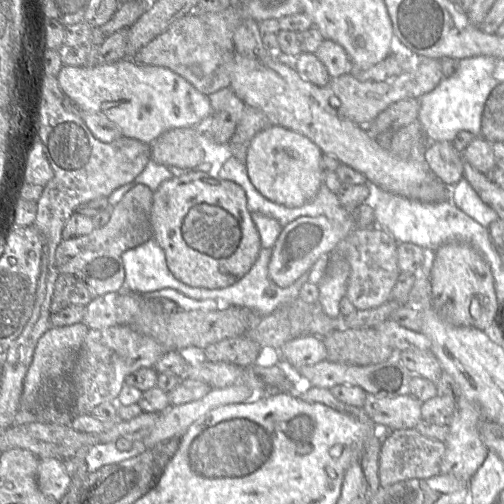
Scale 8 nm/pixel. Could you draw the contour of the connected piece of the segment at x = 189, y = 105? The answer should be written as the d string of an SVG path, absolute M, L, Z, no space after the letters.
M124 58L111 64L86 66L64 65L57 75L61 90L82 112L105 115L121 130L122 136L151 144L167 130L180 127L195 127L202 119L212 115L207 95L200 93L182 76L161 66L143 65L134 59Z

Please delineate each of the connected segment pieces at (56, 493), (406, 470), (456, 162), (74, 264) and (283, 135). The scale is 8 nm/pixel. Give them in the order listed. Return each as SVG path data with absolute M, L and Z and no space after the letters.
M57 458L39 459L37 484L45 495L58 503L66 494L71 483L66 462Z
M415 428L388 431L383 437L379 455L380 487L388 487L410 479L428 479L440 474L445 443L428 438Z
M431 142L425 152L428 169L447 186L453 186L463 177L462 153L458 152L452 142Z
M136 184L111 208L109 221L101 228L94 228L87 235L62 239L56 248L56 267L59 274L72 274L82 280L93 296L125 288L125 270L121 255L153 238L150 214L153 191L144 184Z
M270 126L251 140L245 156L248 177L268 200L297 208L311 201L324 182L322 151L304 135L283 126Z

